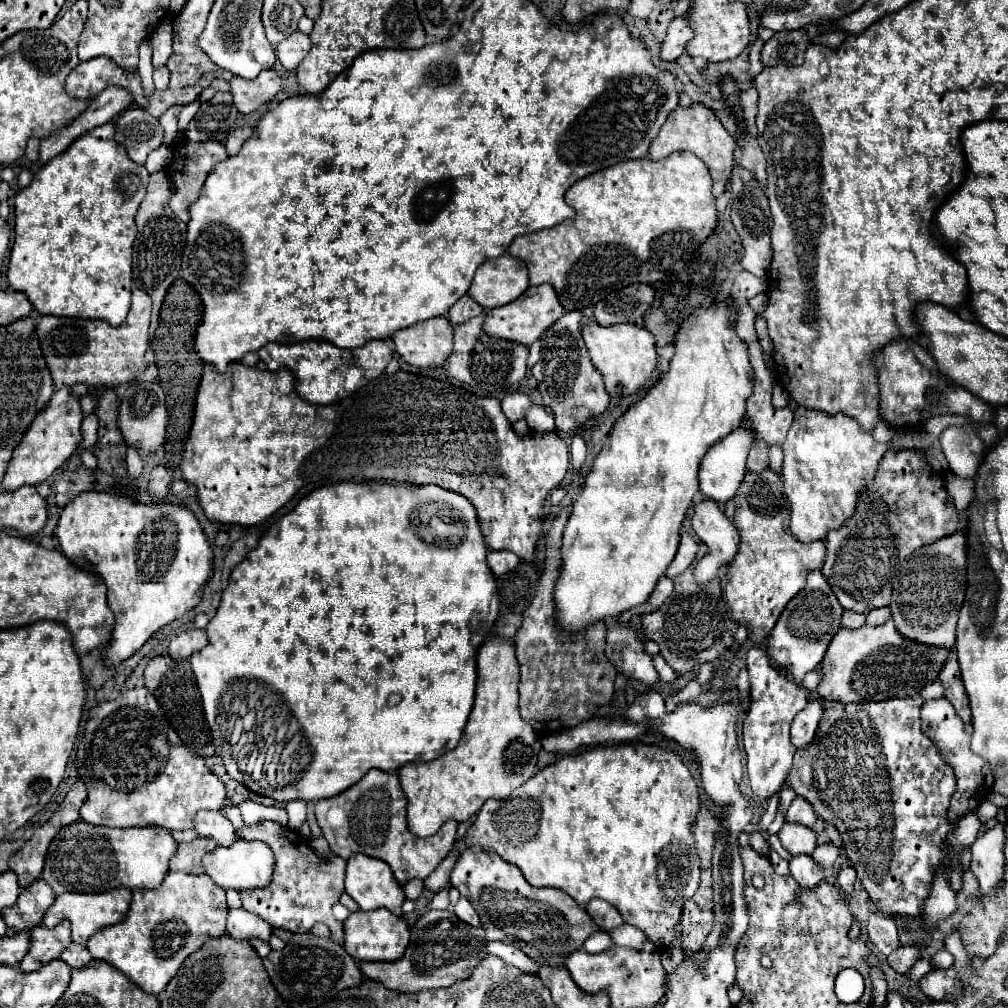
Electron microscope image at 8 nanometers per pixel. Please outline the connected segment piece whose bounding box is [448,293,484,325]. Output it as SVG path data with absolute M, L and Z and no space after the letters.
M466 293L466 297L460 297L460 301L456 301L456 305L452 305L452 309L448 311L448 319L452 321L452 325L458 325L462 321L468 321L476 315L480 315L484 309Z

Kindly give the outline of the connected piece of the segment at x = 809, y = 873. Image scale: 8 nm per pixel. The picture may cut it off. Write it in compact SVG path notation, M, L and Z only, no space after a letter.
M800 855L790 859L790 875L800 887L814 887L824 879L824 869L822 865L816 865L810 855Z

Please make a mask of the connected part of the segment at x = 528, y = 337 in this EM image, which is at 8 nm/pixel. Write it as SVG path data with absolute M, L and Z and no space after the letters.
M536 285L536 287L528 287L528 291L524 291L516 301L504 307L492 309L484 321L484 331L492 337L510 339L522 345L532 345L562 315L564 315L564 307L560 305L560 299L556 297L556 291L552 289L552 285Z

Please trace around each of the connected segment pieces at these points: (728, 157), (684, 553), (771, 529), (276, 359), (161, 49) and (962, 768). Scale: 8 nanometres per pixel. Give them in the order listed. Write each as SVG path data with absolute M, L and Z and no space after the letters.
M696 103L692 107L676 107L668 121L662 125L658 137L650 145L650 159L660 161L672 155L674 151L692 151L698 155L706 167L710 169L710 175L714 179L714 195L722 195L726 189L726 183L732 175L734 167L734 151L736 151L736 139L726 131L726 127L718 121L718 117L704 105Z
M682 535L680 545L678 545L678 553L676 553L672 565L666 569L666 577L674 579L676 575L684 573L690 567L690 563L694 561L696 551L698 551L698 543L690 535Z
M766 467L760 473L748 471L738 493L724 505L724 513L740 533L740 551L722 579L722 591L736 623L746 623L750 639L760 643L768 637L788 601L804 587L806 573L822 569L826 559L824 541L802 543L790 531L790 505L782 491L782 477Z
M308 339L294 345L268 343L258 351L258 355L266 363L266 367L292 369L296 373L296 389L302 399L314 405L330 405L355 392L362 383L363 373L366 379L376 379L392 359L392 349L380 339L368 341L358 349L340 349L328 341Z
M158 27L156 33L152 35L152 43L154 43L154 67L160 69L168 63L168 57L172 53L172 27Z
M928 699L922 705L922 729L932 737L938 751L944 755L944 759L954 767L956 773L956 791L952 795L952 803L948 809L948 821L956 821L966 811L976 809L992 791L992 771L990 765L984 761L984 757L972 753L970 749L970 735L972 735L972 723L960 721L956 717L956 711L952 709L952 703L942 699Z

